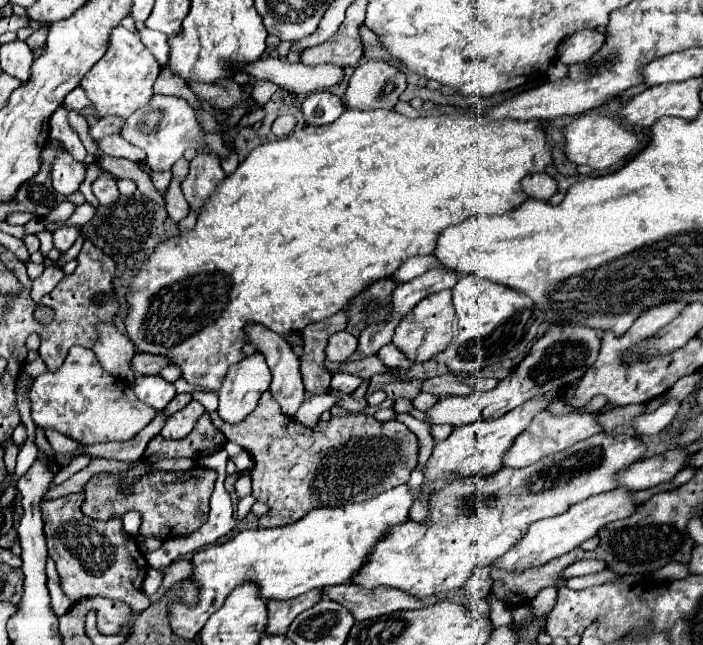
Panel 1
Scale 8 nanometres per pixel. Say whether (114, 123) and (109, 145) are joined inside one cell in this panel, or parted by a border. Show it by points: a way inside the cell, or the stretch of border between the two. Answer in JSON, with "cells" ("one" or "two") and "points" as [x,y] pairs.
{"cells":"two","points":[[95,141],[102,140],[104,136],[121,133]]}

